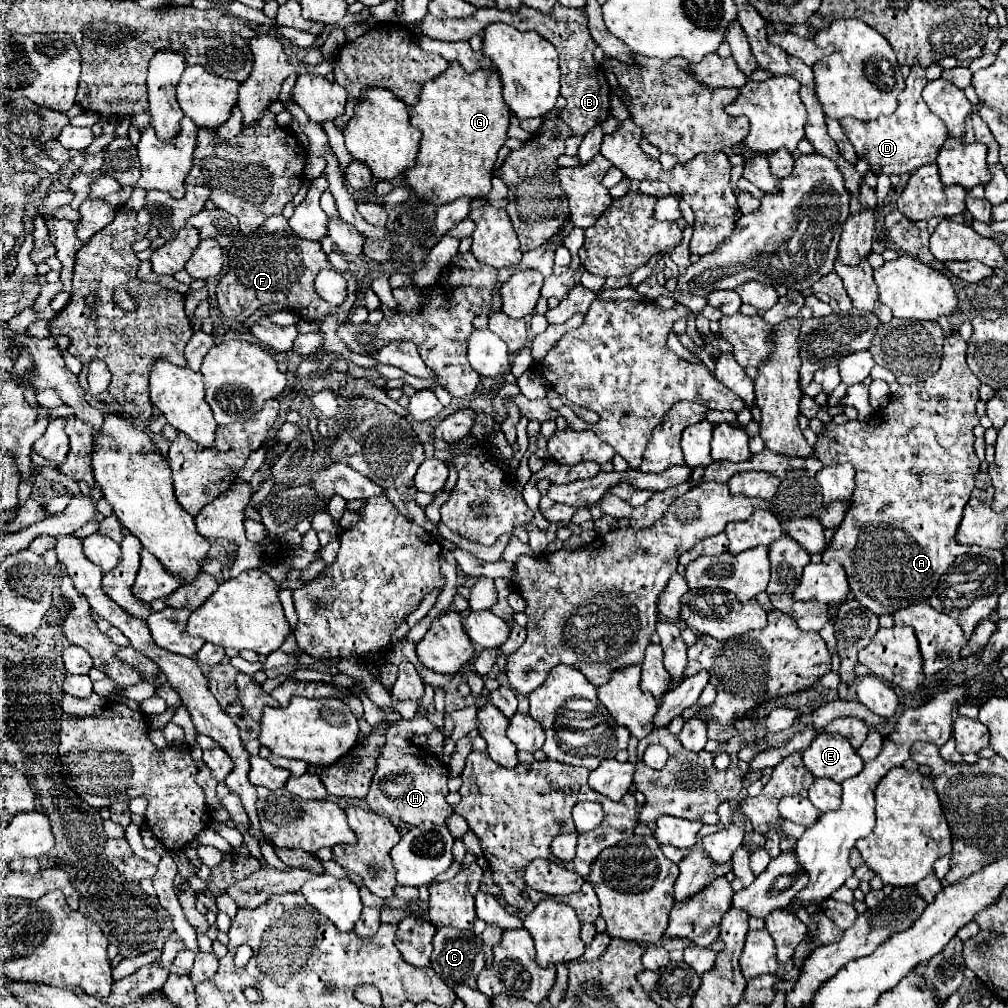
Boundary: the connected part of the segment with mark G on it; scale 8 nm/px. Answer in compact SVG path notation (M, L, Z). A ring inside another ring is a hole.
M450 64L450 68L442 76L422 86L418 104L410 108L410 124L422 132L416 164L408 172L404 172L410 190L418 198L424 198L434 206L444 206L460 196L468 196L474 200L488 194L496 154L508 140L508 120L510 108L502 98L502 84L498 72L476 70L472 74L466 74L460 64Z

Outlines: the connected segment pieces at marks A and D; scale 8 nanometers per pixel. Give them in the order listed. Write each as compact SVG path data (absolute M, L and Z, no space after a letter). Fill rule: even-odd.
M950 334L946 336L944 340L944 354L942 354L942 366L936 374L932 374L928 380L924 382L918 382L918 384L910 384L910 386L900 386L896 394L890 396L890 402L886 408L880 410L880 414L876 414L874 418L870 420L848 420L846 424L834 424L834 422L828 422L824 426L824 436L818 436L818 442L814 446L814 456L824 464L824 466L834 466L834 464L842 464L842 462L850 462L856 470L855 484L856 490L854 490L852 500L852 508L848 508L846 512L846 518L844 518L844 524L840 524L840 528L836 530L832 542L828 544L826 552L822 554L822 562L840 562L846 570L846 576L848 576L848 584L850 584L850 592L854 596L854 600L858 600L862 606L870 608L872 612L876 612L876 615L892 614L900 608L906 608L910 604L916 604L924 598L930 598L930 594L934 592L940 576L944 572L948 572L948 568L952 566L952 562L956 560L956 556L960 554L966 554L970 550L970 546L962 546L958 544L956 540L956 530L958 530L958 524L962 520L962 508L964 504L968 502L970 498L970 492L972 488L976 486L976 474L978 474L978 468L980 468L980 460L978 456L974 454L974 434L972 434L972 428L978 426L978 420L980 416L976 414L976 402L978 402L978 386L980 386L980 380L972 374L972 370L968 368L966 364L966 342L958 336L958 334Z
M920 66L910 68L910 76L906 78L906 88L898 98L898 108L890 116L880 116L872 122L842 118L840 126L848 140L852 142L856 154L860 160L864 160L870 170L880 174L910 174L916 168L924 164L936 162L938 148L944 144L944 124L938 120L938 116L932 114L932 110L922 100L922 88L928 84L926 72Z

